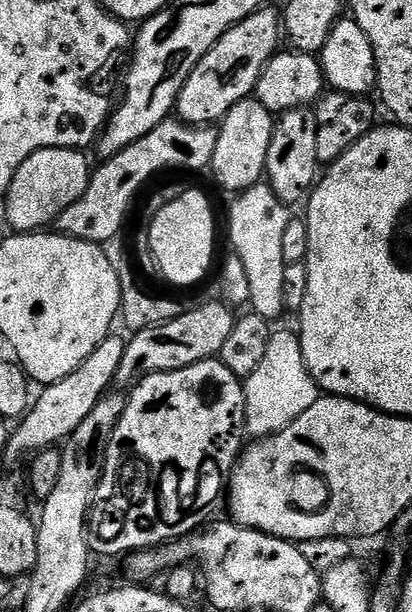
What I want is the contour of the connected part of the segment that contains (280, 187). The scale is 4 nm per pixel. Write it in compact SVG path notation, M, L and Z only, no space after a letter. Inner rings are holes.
M311 110L285 111L276 119L274 137L270 137L270 153L266 157L266 182L285 205L303 204L318 182L322 165L318 161L317 134L316 116Z

